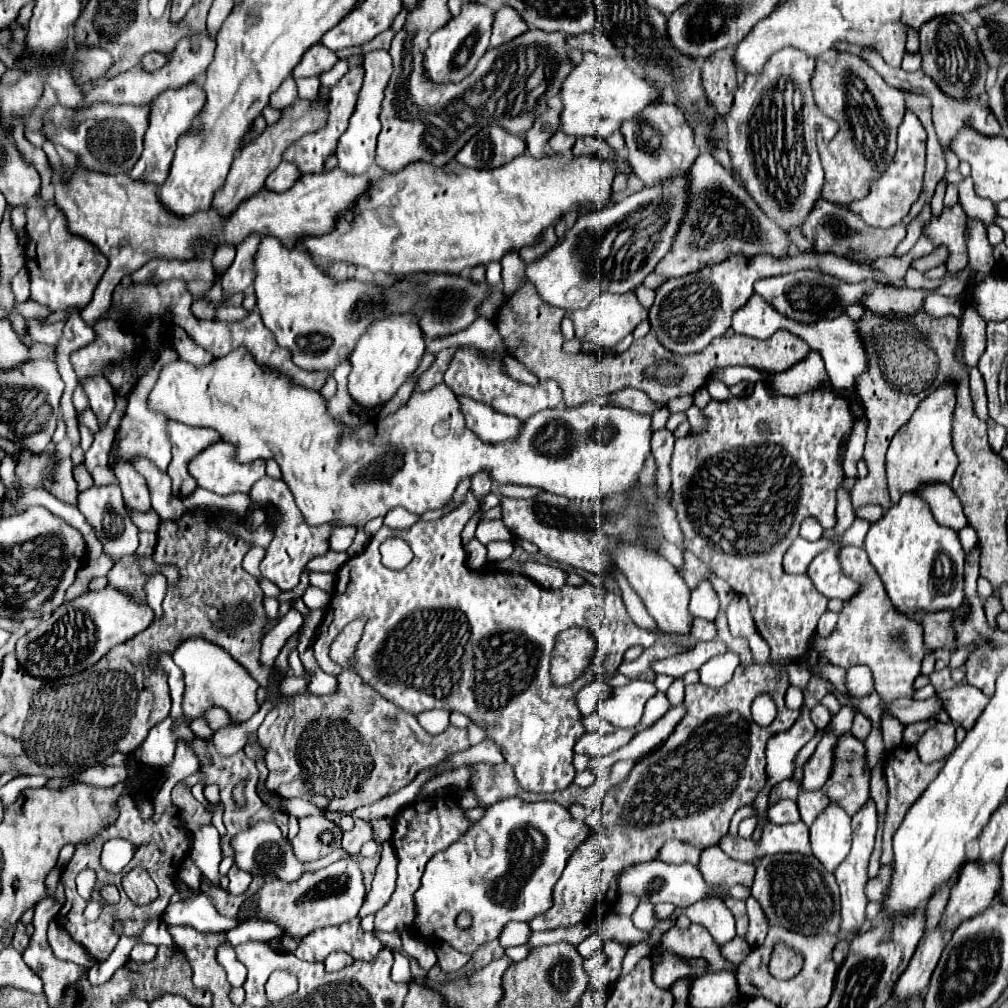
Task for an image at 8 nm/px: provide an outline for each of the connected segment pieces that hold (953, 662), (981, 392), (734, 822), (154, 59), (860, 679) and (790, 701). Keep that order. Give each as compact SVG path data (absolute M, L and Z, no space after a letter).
M970 644L964 648L957 649L954 653L952 653L948 664L950 671L960 668L974 649L975 645Z
M977 367L969 369L969 383L971 383L971 399L975 403L975 413L981 419L987 419L987 397L985 397L985 383Z
M751 805L741 807L741 809L739 809L731 819L729 833L733 836L737 836L739 821L741 821L741 819L745 819L745 817L751 817L751 815L755 815L755 813L753 813L753 809L751 809Z
M150 52L144 55L141 60L141 65L143 65L143 69L153 72L162 68L168 62L168 60L169 57L167 55L158 52Z
M855 665L847 669L847 689L855 697L867 697L873 693L873 675L867 665Z
M789 687L787 689L787 695L785 695L785 703L789 709L799 709L801 703L803 703L803 691L799 687Z

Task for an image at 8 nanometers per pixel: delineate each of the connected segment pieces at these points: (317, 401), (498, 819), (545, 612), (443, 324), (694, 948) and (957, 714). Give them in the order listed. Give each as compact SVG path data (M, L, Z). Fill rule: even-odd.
M243 347L215 359L205 367L195 367L187 361L173 361L165 365L153 391L149 393L149 407L153 411L163 411L169 419L177 419L185 425L217 429L223 441L239 447L241 463L269 457L277 459L283 479L309 525L339 521L339 525L363 527L369 519L385 515L397 505L421 515L427 509L443 507L451 499L457 483L463 477L471 477L479 469L487 469L499 483L533 485L555 495L565 495L567 499L583 501L627 493L639 481L639 473L647 455L651 453L653 435L651 415L633 413L615 405L585 403L579 407L543 409L525 421L517 441L485 445L467 429L457 395L447 385L437 385L425 393L413 391L411 399L399 411L385 419L371 421L359 431L353 431L353 435L345 437L341 427L327 413L319 391L297 387L285 375L259 367Z
M509 797L493 803L469 833L465 833L445 851L439 851L429 859L425 875L421 879L421 887L415 893L417 933L427 937L429 941L431 937L437 937L441 941L447 941L451 947L473 955L481 945L497 939L505 923L509 921L529 923L535 915L541 915L551 907L553 885L561 877L561 871L565 869L565 863L571 857L571 853L587 837L589 827L585 825L585 821L573 819L569 809L557 805L555 801L529 803L521 801L519 797ZM553 843L559 845L563 855L553 855ZM463 911L467 911L473 919L471 927L467 929L461 929L457 925L457 915Z
M469 489L465 501L457 505L451 513L443 515L435 521L419 519L411 529L393 531L389 527L381 527L375 537L369 541L365 551L357 557L351 557L337 573L335 592L329 603L329 611L319 627L319 635L313 641L313 655L319 667L329 675L341 675L341 665L329 657L329 649L333 639L343 631L351 621L365 617L365 629L361 641L353 653L353 669L355 673L377 693L381 693L387 701L397 707L419 715L429 709L447 709L459 711L471 719L471 723L481 725L487 733L487 739L493 739L505 761L513 765L517 773L517 781L527 791L559 791L565 789L573 777L573 745L585 733L583 715L577 707L575 695L589 683L595 681L595 673L613 673L623 663L623 655L631 645L651 647L659 637L665 637L679 645L697 645L699 641L693 635L677 635L667 631L649 631L637 627L631 617L627 617L621 597L607 591L605 587L595 587L585 583L581 587L563 585L561 589L549 589L549 593L533 583L525 575L513 575L505 571L471 571L465 565L465 551L461 547L461 531L473 513L479 509L477 497ZM387 537L401 537L409 543L413 551L413 561L401 569L393 571L381 563L379 545ZM573 625L587 627L597 637L597 655L607 657L609 665L603 661L597 665L597 655L587 673L581 675L573 685L565 689L553 687L549 681L549 659L555 645L555 635ZM479 663L479 693L475 691L475 669Z
M277 237L261 239L255 257L255 271L257 271L255 295L257 295L257 307L261 311L263 325L275 335L277 345L289 349L293 361L301 369L309 369L309 371L333 371L339 363L347 361L359 337L365 333L365 329L373 321L383 319L387 315L403 315L403 313L415 315L427 339L459 333L479 317L479 305L493 293L493 287L489 283L485 281L477 283L465 275L415 275L413 279L407 279L407 289L399 287L401 283L405 283L405 279L399 279L389 287L381 287L375 283L361 283L355 279L335 283L311 261L307 251L287 249L281 241L277 241Z
M699 923L691 925L685 931L677 927L665 931L661 937L661 949L669 949L683 957L703 957L709 961L709 971L719 971L719 969L735 971L735 965L731 965L721 957L719 945L713 941L709 931Z
M957 685L949 691L941 691L939 695L945 701L945 711L949 713L951 721L963 725L965 729L973 727L981 709L985 709L989 703L989 697L985 697L985 693L973 685Z

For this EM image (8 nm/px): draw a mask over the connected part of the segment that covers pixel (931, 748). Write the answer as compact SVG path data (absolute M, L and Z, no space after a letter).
M937 723L929 727L915 745L923 763L935 763L945 759L955 749L955 725Z

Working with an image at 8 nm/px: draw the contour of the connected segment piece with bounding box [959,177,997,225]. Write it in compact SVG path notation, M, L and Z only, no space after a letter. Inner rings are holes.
M967 177L961 181L959 185L959 201L965 209L965 213L969 217L977 217L981 219L985 225L991 225L995 221L995 205L989 199L981 199L975 189L973 189L973 181Z

